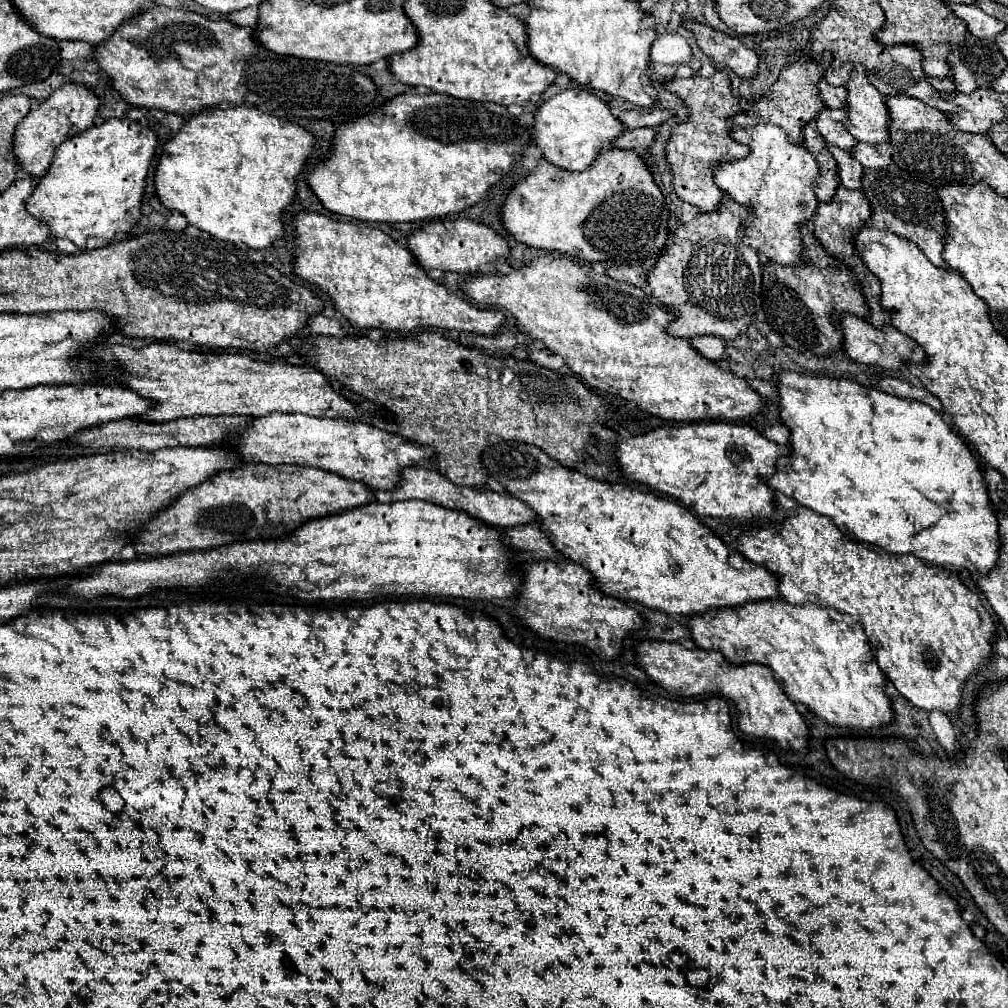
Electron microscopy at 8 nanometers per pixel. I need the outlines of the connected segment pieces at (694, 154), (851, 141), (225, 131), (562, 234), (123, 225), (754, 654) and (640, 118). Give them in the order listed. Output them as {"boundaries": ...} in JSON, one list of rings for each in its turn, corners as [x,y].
{"boundaries":[[[[714,71],[710,77],[702,77],[700,73],[688,79],[674,77],[664,83],[664,89],[680,97],[688,109],[688,117],[672,129],[666,143],[666,161],[672,171],[672,187],[674,191],[682,191],[682,201],[696,205],[700,211],[712,211],[720,205],[724,193],[716,187],[710,165],[714,161],[736,161],[748,155],[748,147],[730,139],[726,127],[726,119],[740,111],[738,97],[730,89],[726,71]]],[[[822,109],[822,113],[818,113],[818,117],[814,117],[816,131],[824,137],[824,141],[850,151],[850,149],[854,149],[856,139],[844,127],[844,119],[846,119],[844,109]]],[[[214,107],[188,117],[184,127],[166,141],[154,171],[156,195],[166,209],[182,213],[188,225],[220,241],[246,243],[250,249],[268,249],[276,237],[284,235],[280,213],[294,199],[294,177],[302,171],[312,147],[312,135],[292,121],[282,121],[254,107]]],[[[616,147],[600,153],[600,157],[592,163],[592,169],[582,173],[564,171],[542,161],[532,173],[510,189],[500,209],[500,221],[510,237],[528,247],[558,251],[582,261],[610,261],[622,265],[634,263],[644,269],[654,267],[654,261],[658,259],[668,237],[668,209],[664,205],[664,195],[652,181],[648,165],[634,151]]],[[[108,119],[102,125],[90,127],[64,141],[48,167],[48,173],[36,183],[32,195],[26,199],[26,209],[32,217],[50,227],[54,239],[70,239],[76,247],[84,247],[88,237],[102,237],[106,241],[114,239],[118,231],[130,231],[140,219],[140,203],[144,195],[144,179],[150,161],[156,153],[156,135],[152,129],[142,127],[130,119]]],[[[764,599],[756,603],[744,603],[738,607],[708,609],[702,615],[692,615],[688,619],[688,629],[698,647],[722,651],[722,655],[730,663],[736,663],[736,665],[760,663],[770,667],[774,677],[782,681],[784,693],[794,703],[806,705],[830,725],[866,731],[870,727],[886,725],[894,719],[890,697],[884,691],[886,677],[884,673],[880,673],[870,653],[870,645],[864,635],[864,629],[856,623],[852,625],[850,615],[838,613],[832,607],[820,607],[816,603],[792,605],[784,599]]],[[[630,109],[620,111],[618,119],[624,123],[626,129],[638,129],[638,127],[658,127],[666,119],[672,117],[672,111],[668,109]]]]}

